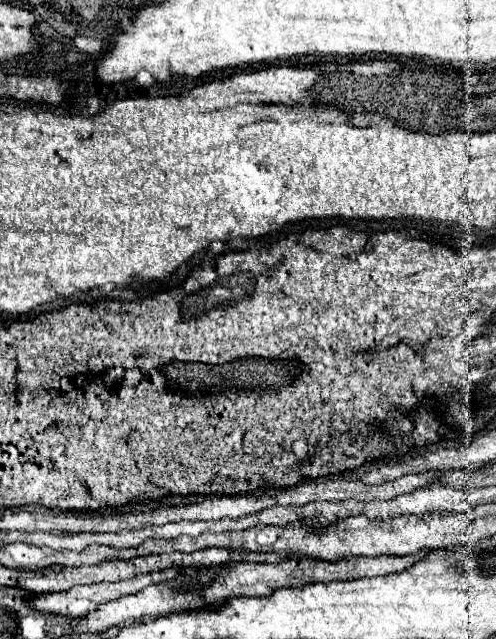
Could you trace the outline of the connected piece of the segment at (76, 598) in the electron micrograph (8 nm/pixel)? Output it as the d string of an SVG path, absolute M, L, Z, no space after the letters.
M165 569L161 573L137 575L129 581L119 581L119 583L79 585L79 587L71 587L69 591L61 591L61 593L39 595L33 599L33 607L37 607L39 611L63 615L63 617L85 617L89 611L93 611L101 603L117 599L119 595L135 593L153 583L171 581L171 577L175 575L177 575L177 569Z

